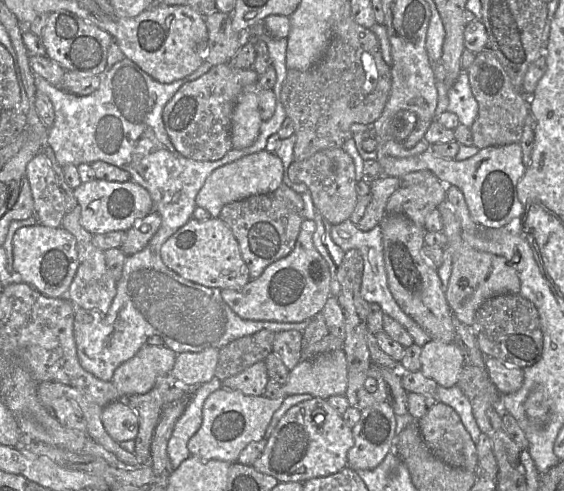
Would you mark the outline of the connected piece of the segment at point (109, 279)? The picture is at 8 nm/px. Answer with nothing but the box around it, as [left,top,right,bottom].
[61,204,117,315]

